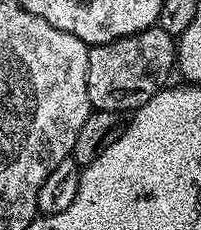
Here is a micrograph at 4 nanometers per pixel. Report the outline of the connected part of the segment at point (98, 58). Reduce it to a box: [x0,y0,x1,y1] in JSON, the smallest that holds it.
[86,25,176,113]

